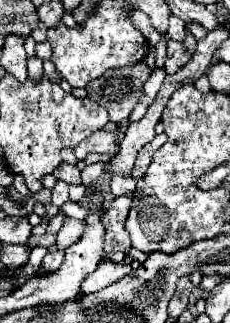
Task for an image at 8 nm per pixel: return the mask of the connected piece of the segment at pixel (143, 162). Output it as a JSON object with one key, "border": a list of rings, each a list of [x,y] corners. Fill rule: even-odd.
{"border":[[[162,133],[162,135],[156,135],[148,145],[144,145],[144,147],[138,151],[138,155],[136,155],[136,163],[134,163],[134,171],[132,171],[132,177],[134,177],[136,181],[144,177],[144,173],[146,173],[150,161],[152,161],[154,151],[156,151],[158,147],[162,147],[162,145],[166,143],[166,139],[168,139],[168,137],[166,137],[164,133]]]}

